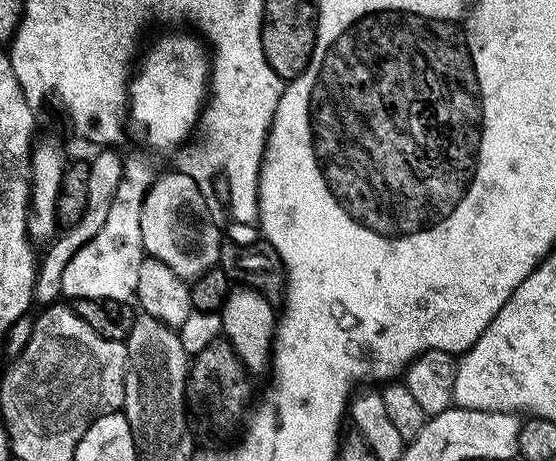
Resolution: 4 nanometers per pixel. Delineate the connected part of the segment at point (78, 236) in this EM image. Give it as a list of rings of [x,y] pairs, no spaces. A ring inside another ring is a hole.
[[[102,147],[97,150],[94,161],[89,162],[88,171],[88,203],[84,203],[84,215],[75,225],[67,225],[45,246],[46,255],[41,256],[38,266],[38,277],[34,280],[34,301],[39,306],[45,307],[55,304],[62,297],[62,280],[64,279],[64,267],[72,263],[72,255],[80,251],[104,227],[104,219],[108,219],[108,211],[112,211],[112,199],[122,182],[123,154],[117,153],[117,148]]]

